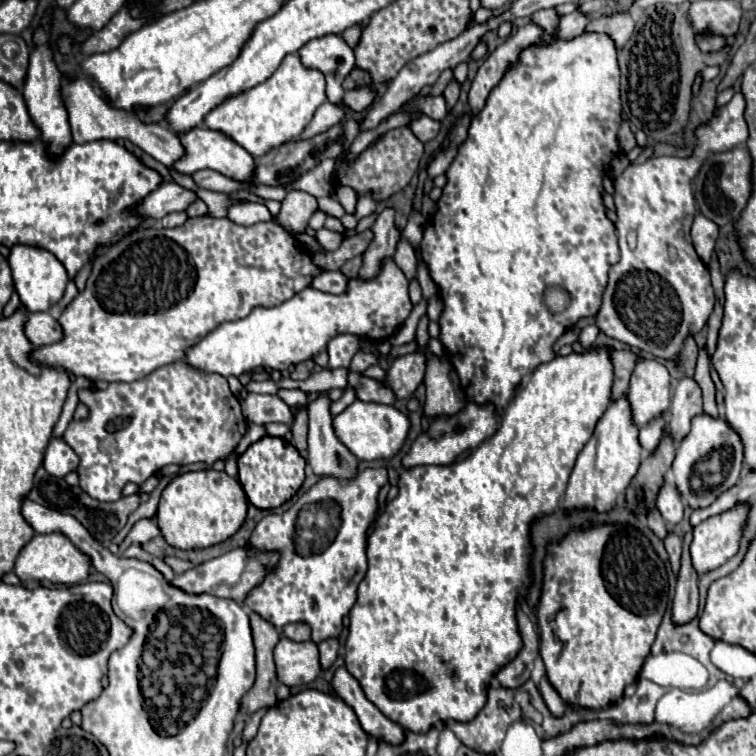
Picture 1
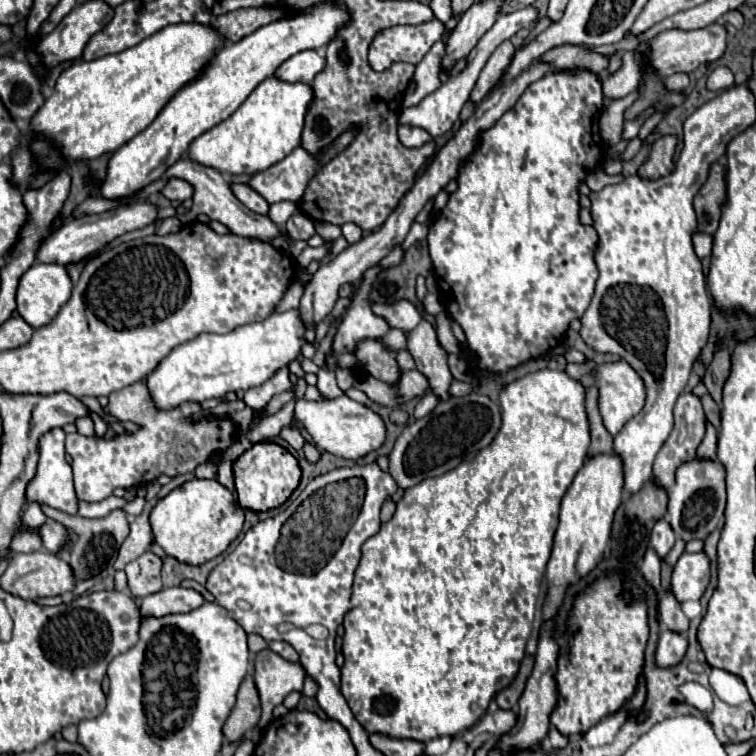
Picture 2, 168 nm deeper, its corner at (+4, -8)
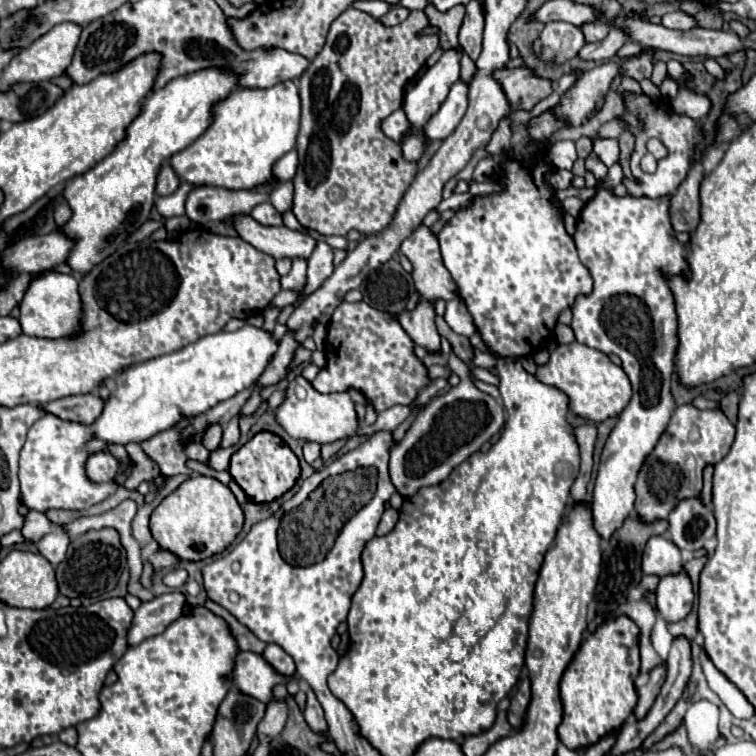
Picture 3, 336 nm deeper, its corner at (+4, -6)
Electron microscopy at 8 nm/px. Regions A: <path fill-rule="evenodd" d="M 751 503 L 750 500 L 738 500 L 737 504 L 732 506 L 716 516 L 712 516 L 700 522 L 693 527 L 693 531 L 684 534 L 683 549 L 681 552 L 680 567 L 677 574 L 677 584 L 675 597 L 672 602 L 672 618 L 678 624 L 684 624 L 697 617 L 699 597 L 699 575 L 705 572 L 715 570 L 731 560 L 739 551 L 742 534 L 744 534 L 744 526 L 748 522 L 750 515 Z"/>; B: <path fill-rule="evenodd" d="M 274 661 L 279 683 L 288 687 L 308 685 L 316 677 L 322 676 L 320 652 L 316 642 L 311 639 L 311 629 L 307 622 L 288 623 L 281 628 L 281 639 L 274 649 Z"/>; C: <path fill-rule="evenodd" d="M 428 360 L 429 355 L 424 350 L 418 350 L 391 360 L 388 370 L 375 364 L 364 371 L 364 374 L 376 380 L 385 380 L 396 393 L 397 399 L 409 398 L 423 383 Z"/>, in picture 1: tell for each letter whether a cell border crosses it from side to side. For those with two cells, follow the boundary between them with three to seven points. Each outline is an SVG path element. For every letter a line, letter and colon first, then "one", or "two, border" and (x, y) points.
A: two, border (692, 532), (689, 551), (691, 563), (698, 575)
B: two, border (281, 635), (296, 641), (310, 639)
C: one

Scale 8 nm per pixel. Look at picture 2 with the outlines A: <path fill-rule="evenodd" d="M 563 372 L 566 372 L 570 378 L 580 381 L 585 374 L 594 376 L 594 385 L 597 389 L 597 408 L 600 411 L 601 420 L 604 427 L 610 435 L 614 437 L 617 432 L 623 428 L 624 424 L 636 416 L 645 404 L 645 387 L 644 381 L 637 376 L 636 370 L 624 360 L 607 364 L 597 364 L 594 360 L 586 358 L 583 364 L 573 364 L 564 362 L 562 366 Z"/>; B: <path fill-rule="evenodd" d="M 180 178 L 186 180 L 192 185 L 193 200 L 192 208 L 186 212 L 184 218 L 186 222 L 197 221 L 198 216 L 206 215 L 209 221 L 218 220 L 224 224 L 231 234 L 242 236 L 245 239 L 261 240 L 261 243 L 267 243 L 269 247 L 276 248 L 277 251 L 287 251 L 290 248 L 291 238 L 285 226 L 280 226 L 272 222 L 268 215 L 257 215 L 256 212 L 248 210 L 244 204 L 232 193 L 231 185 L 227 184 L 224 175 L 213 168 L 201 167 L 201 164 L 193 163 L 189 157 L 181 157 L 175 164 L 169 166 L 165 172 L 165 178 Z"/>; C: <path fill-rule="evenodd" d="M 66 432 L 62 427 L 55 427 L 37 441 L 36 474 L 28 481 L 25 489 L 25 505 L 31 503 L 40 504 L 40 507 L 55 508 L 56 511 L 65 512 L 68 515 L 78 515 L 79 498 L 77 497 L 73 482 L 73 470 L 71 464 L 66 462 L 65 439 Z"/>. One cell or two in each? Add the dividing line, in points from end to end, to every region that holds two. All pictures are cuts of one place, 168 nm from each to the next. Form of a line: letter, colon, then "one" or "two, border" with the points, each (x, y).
A: one
B: one
C: one

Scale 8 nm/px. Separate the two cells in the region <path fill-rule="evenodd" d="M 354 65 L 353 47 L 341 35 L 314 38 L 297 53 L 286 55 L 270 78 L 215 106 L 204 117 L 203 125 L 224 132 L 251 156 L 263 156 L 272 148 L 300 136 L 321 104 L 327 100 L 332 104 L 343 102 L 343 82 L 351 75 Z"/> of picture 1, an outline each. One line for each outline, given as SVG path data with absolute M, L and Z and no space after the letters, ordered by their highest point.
M327 34L304 44L297 54L304 66L324 74L327 100L332 104L343 102L343 82L351 75L355 65L353 47L341 35Z
M292 53L283 58L270 78L240 94L229 96L210 110L204 117L203 125L224 132L251 156L263 156L272 148L300 136L313 119L316 109L326 101L324 74L315 68L307 68L300 56Z

